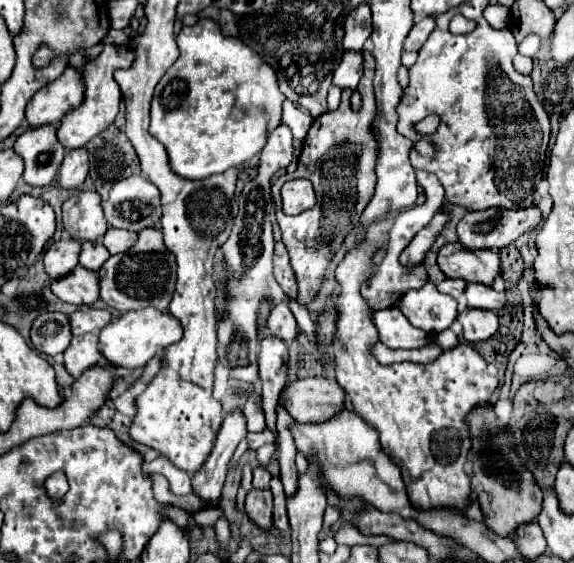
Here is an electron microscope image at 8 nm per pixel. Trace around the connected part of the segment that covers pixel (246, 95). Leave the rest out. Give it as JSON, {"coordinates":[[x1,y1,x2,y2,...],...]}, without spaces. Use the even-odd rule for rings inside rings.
{"coordinates":[[201,18,195,26,183,26,177,34,177,44,181,54,155,88,149,132,167,148,173,172,181,178,201,180,241,166,259,154,267,142,267,130,275,130,281,124,285,96,279,90,275,70,255,50,233,36,225,36,213,18]]}

